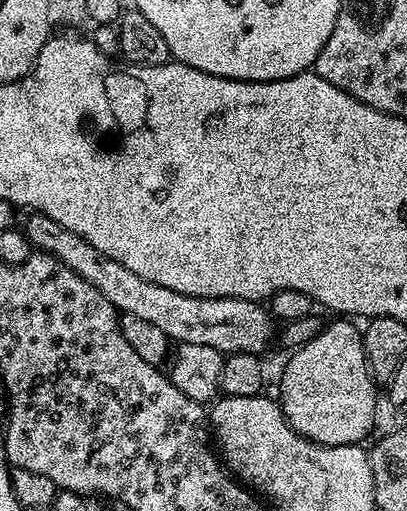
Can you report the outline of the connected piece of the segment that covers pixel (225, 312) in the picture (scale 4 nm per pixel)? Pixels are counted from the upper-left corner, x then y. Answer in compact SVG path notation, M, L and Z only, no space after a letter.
M29 212L22 224L22 231L28 237L33 250L41 253L53 253L66 267L70 267L86 283L94 283L106 299L120 313L138 315L142 323L154 323L158 331L168 336L172 343L199 343L201 347L214 347L214 351L231 355L234 353L263 354L263 349L272 341L272 325L274 318L263 304L234 299L233 297L191 297L170 291L170 287L158 287L158 283L150 283L142 279L142 275L134 275L122 263L114 263L114 259L104 257L98 247L90 247L84 237L66 231L54 219L45 213Z

